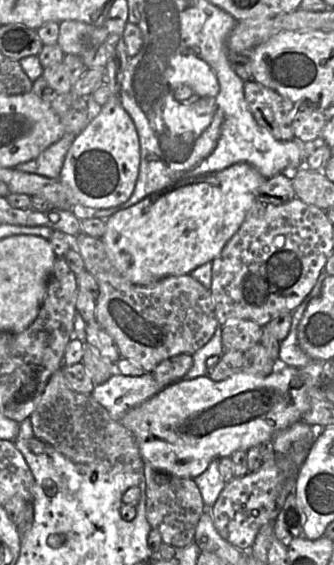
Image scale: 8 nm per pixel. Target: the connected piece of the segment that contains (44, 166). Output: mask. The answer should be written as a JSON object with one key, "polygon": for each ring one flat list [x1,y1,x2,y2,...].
{"polygon":[[64,134,63,137,49,146,40,155,28,162,17,165,17,170,44,176,50,179,59,178,64,159,77,135]]}

